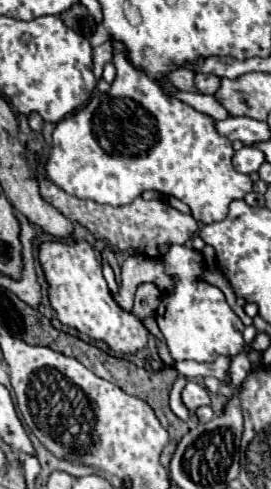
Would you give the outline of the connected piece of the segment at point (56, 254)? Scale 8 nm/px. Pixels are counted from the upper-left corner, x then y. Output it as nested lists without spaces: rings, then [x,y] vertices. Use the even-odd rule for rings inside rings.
[[[49,241],[39,247],[39,263],[49,283],[49,301],[59,315],[59,321],[75,327],[91,339],[105,341],[115,353],[135,353],[147,347],[145,325],[129,311],[121,309],[113,299],[103,271],[101,259],[87,241]]]

